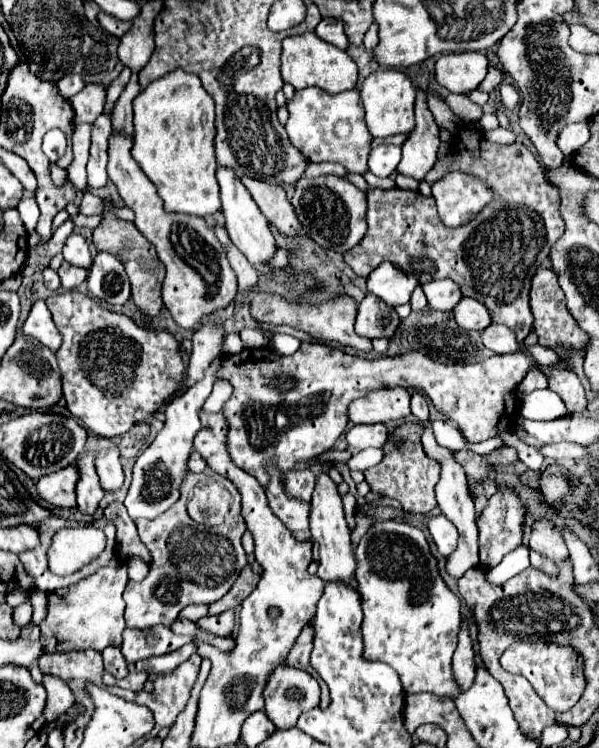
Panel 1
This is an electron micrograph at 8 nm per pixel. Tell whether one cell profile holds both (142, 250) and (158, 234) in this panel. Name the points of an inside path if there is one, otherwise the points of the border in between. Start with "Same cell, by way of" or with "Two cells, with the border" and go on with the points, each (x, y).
Two cells, with the border (133, 221), (135, 227), (154, 245), (161, 263), (165, 266), (166, 275), (162, 284), (164, 306)

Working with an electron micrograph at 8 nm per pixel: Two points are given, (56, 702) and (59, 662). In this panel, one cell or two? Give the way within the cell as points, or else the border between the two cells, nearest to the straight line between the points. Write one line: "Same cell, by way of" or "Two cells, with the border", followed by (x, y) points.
Two cells, with the border (44, 676), (58, 677), (60, 680), (63, 680), (65, 683), (67, 683), (74, 697), (74, 703), (72, 704), (72, 706)

